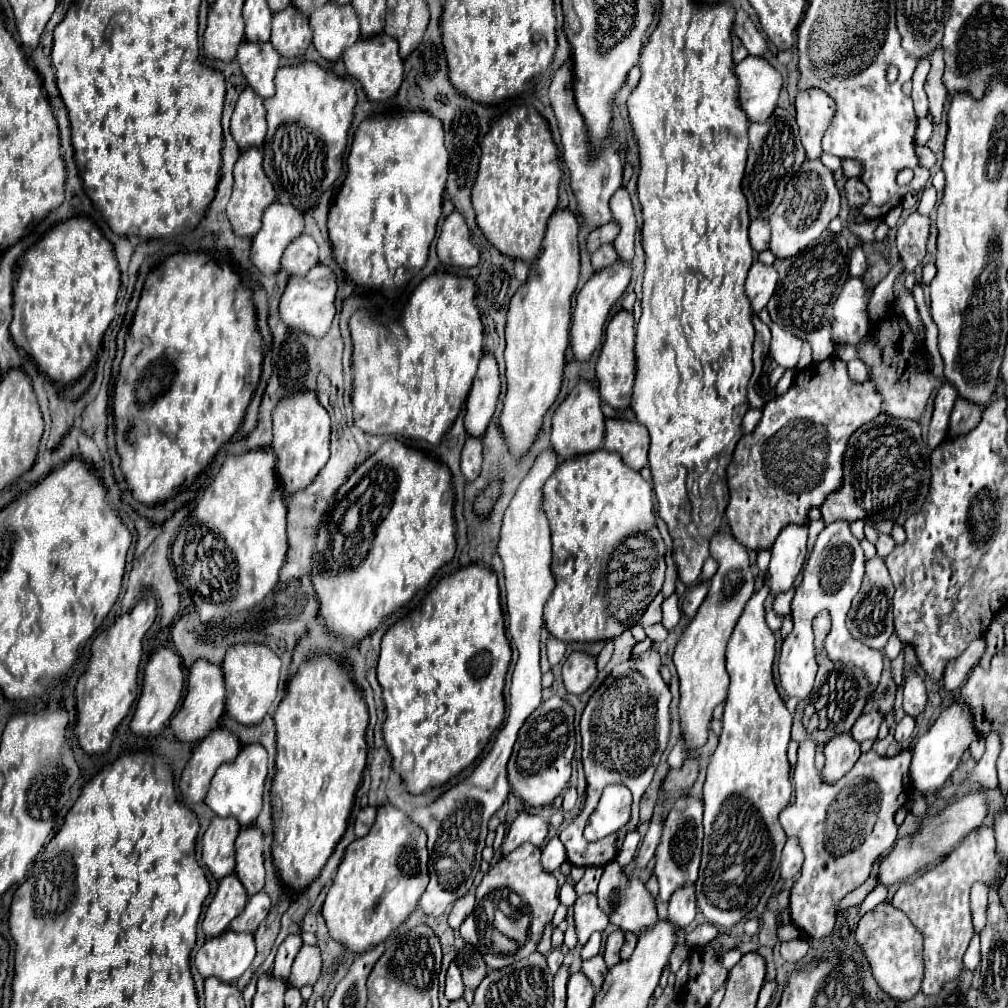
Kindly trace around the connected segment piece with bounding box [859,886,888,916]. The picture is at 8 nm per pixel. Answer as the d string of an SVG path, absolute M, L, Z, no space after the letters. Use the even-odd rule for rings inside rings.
M876 886L865 898L859 907L859 915L863 916L866 912L873 910L879 903L886 900L888 890L883 886Z

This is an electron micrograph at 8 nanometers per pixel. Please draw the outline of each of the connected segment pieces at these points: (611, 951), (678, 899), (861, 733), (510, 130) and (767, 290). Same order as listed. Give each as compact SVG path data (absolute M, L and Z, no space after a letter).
M614 930L604 946L604 960L608 969L614 967L620 962L620 950L624 944L624 932L622 930Z
M684 886L672 894L670 904L668 904L668 916L666 920L674 928L686 928L696 916L696 896L694 896L694 886Z
M878 712L862 714L862 716L854 722L850 734L852 734L852 738L854 738L858 744L864 742L864 740L876 740L880 722L882 722L882 716L880 716Z
M516 106L510 112L502 114L496 122L492 122L492 130L484 136L482 142L482 158L478 166L478 178L472 190L472 204L476 210L476 222L488 242L498 248L502 254L512 258L520 258L526 262L536 260L548 218L556 212L558 204L558 184L560 184L560 158L558 148L554 144L548 120L538 114L532 106Z
M754 262L748 278L746 278L746 294L752 302L752 310L760 312L766 308L770 296L774 294L778 282L778 272L772 266L764 266L762 262Z

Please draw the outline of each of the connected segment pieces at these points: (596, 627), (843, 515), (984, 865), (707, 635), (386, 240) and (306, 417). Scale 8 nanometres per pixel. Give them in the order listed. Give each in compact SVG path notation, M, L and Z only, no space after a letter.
M596 450L596 454L580 454L580 458L568 458L564 460L556 472L548 478L548 482L544 484L544 512L546 518L550 522L550 532L552 532L552 564L550 564L550 572L556 580L556 588L552 592L552 596L548 598L546 606L544 606L544 624L546 630L562 640L562 642L598 642L598 640L606 640L606 638L614 638L620 636L626 628L632 628L634 624L640 622L644 610L648 608L648 604L654 600L654 596L660 592L662 582L664 582L664 572L666 572L666 564L664 564L664 540L658 532L658 526L654 522L654 514L652 514L652 484L646 482L640 472L628 468L622 458L616 452L608 452L608 450Z
M880 414L860 426L846 446L842 462L842 486L822 504L826 524L834 520L862 520L878 532L890 534L896 524L904 524L920 510L930 486L930 450L922 438L920 422Z
M978 828L964 838L964 842L950 852L950 856L940 862L936 868L924 872L912 882L902 884L894 898L892 906L902 910L910 922L924 936L924 978L922 992L926 996L936 996L942 990L942 984L958 978L962 970L962 956L974 934L972 912L970 912L970 888L974 882L982 880L992 884L998 872L996 842L992 828Z
M714 534L710 540L710 556L718 562L718 570L710 582L706 600L702 602L694 620L686 626L674 652L674 664L680 678L680 728L688 750L706 742L712 710L726 698L730 682L724 668L726 644L732 636L736 620L754 592L754 574L750 570L748 552L732 534Z
M424 110L393 111L370 116L358 126L348 156L348 172L328 216L334 258L352 282L364 288L384 290L392 296L394 290L406 286L426 266L428 248L442 214L446 178L448 152L444 146L444 128L432 114L424 114Z
M310 390L290 394L288 398L282 398L274 412L274 440L272 450L278 456L278 476L286 492L296 492L306 488L316 474L322 470L322 466L328 462L328 444L330 444L330 416L318 402L316 394Z

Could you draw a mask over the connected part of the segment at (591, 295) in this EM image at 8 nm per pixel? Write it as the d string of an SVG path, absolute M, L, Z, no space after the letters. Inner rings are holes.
M618 260L612 266L608 266L608 268L600 270L600 272L594 272L592 278L580 290L580 294L576 298L572 328L570 328L570 342L572 342L574 356L578 360L588 360L592 356L592 352L596 350L596 346L602 342L602 330L604 330L604 324L608 320L610 308L626 292L628 284L630 284L630 274L632 274L630 264Z

